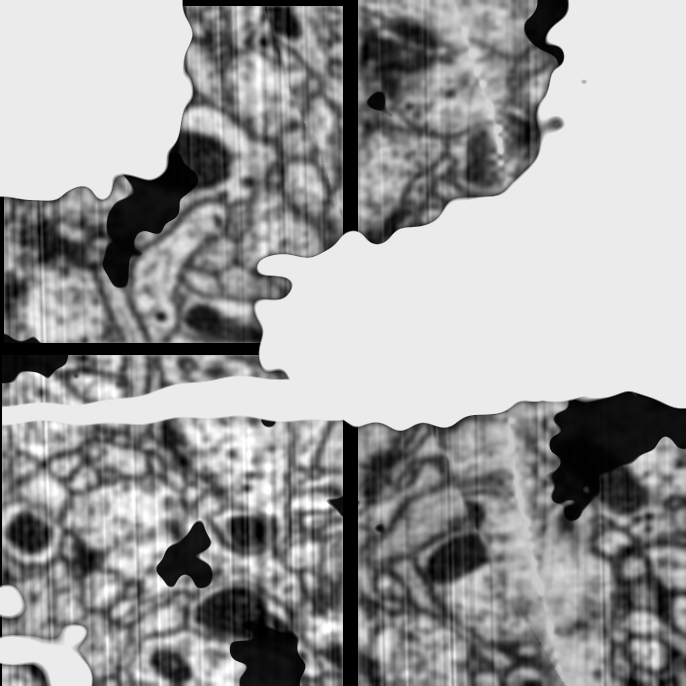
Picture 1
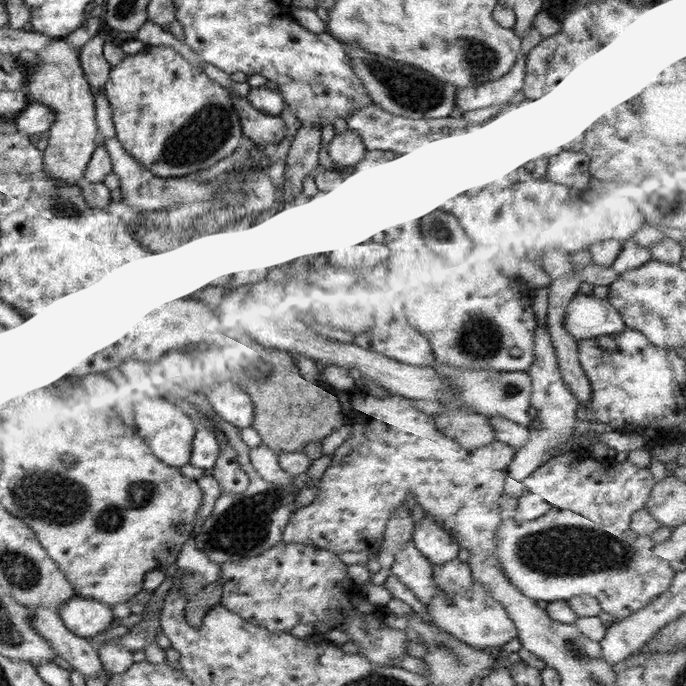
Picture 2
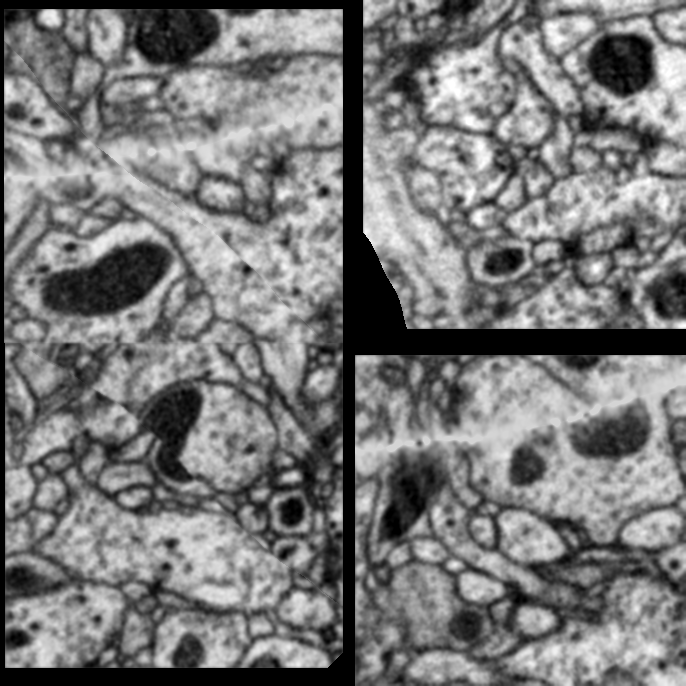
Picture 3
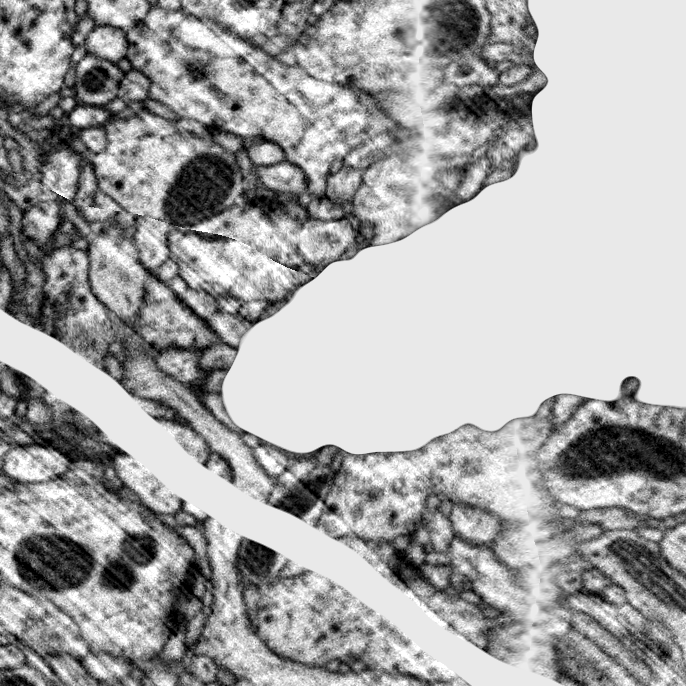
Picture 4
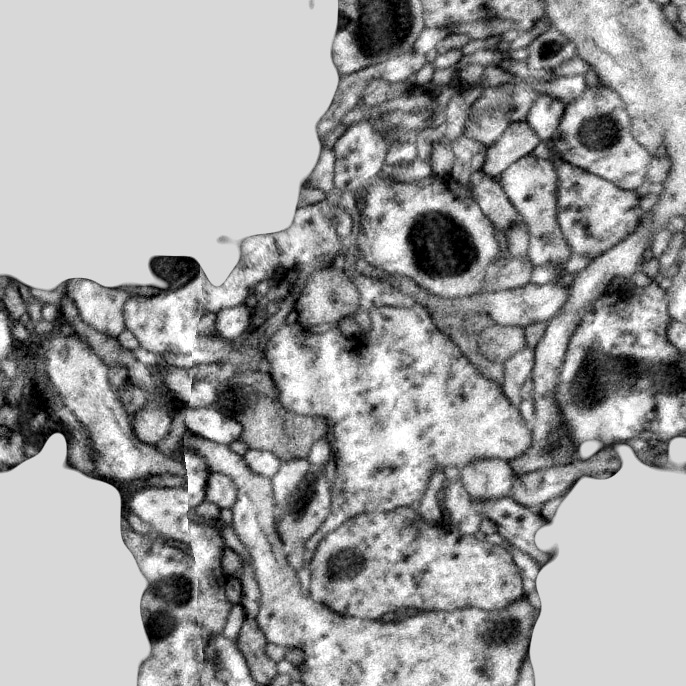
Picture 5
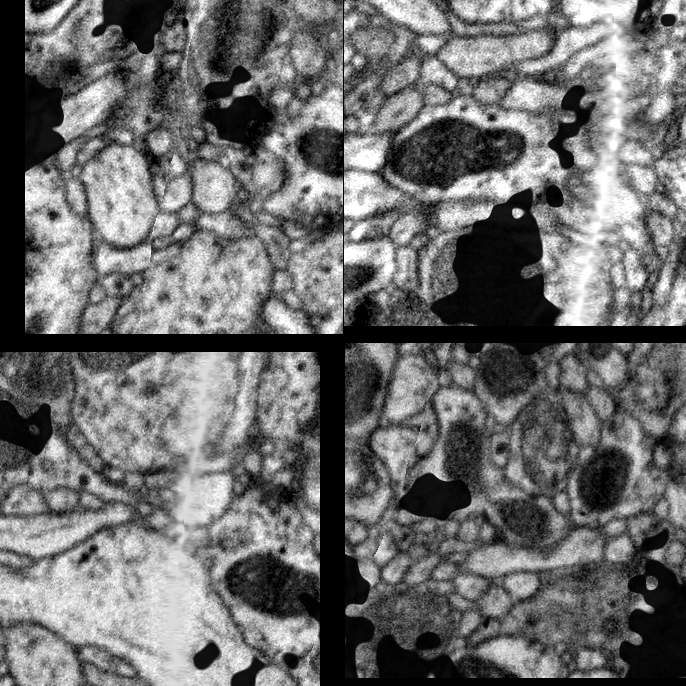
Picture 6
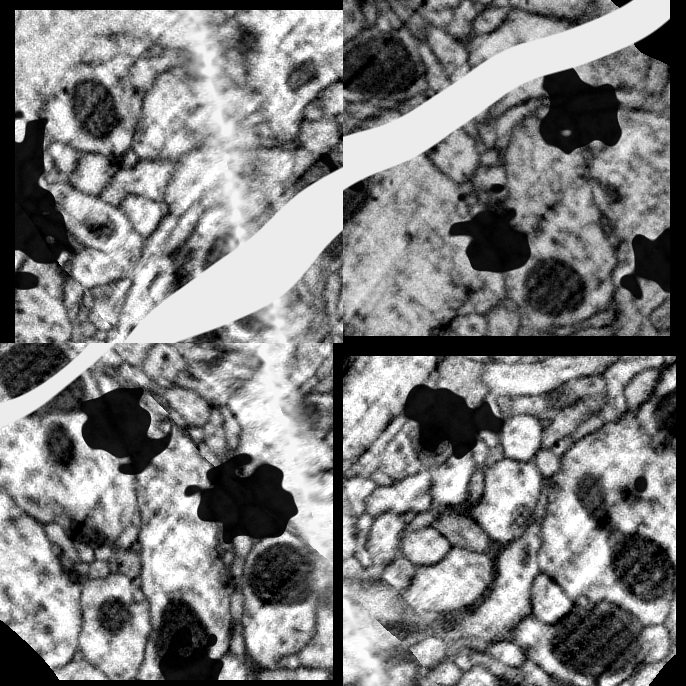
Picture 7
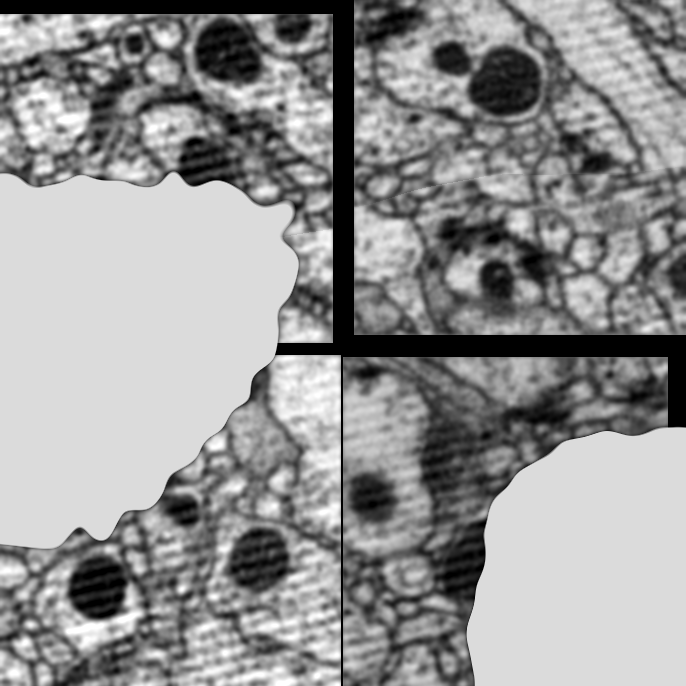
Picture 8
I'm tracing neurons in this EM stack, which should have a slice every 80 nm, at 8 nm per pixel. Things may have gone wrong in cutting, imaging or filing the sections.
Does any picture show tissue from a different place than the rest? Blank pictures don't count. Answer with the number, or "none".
6

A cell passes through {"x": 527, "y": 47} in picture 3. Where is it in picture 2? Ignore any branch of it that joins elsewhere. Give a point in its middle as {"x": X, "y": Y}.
{"x": 556, "y": 406}

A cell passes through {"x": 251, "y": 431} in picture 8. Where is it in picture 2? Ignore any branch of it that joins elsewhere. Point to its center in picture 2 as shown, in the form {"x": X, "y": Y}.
{"x": 292, "y": 407}

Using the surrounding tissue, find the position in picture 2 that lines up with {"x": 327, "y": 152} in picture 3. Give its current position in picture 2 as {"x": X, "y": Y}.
{"x": 320, "y": 542}

